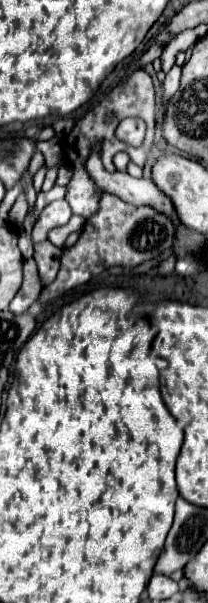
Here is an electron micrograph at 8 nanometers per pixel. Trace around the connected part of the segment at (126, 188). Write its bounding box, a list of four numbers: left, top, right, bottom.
[84,153,172,217]

